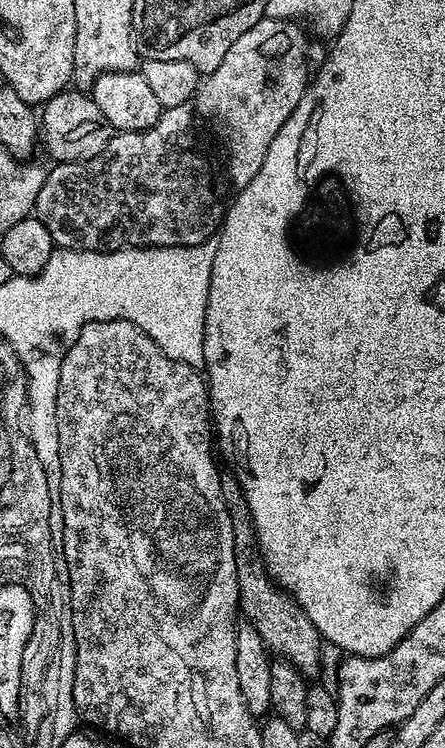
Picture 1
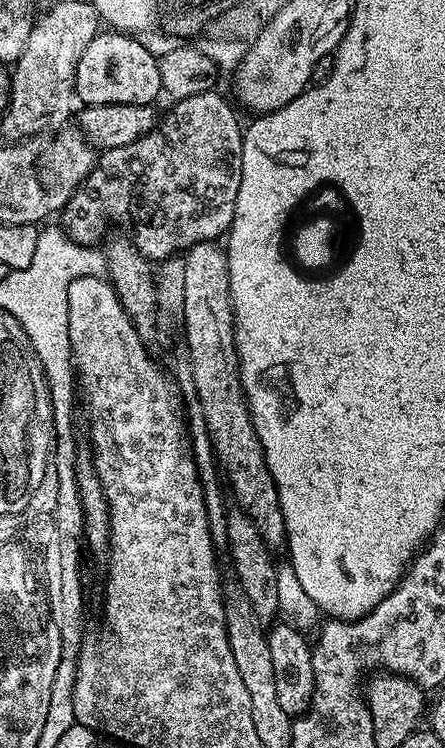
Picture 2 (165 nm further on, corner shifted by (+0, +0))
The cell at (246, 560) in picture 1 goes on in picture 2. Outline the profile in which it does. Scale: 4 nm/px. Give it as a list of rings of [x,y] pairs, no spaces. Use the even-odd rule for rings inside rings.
[[[219,243],[195,244],[183,253],[184,261],[184,344],[198,401],[202,404],[205,425],[212,442],[212,451],[219,467],[224,467],[223,479],[232,487],[235,507],[254,521],[262,538],[273,550],[286,544],[282,506],[278,490],[258,442],[248,400],[240,381],[240,363],[236,353],[236,323],[230,302],[230,270],[228,253]]]

